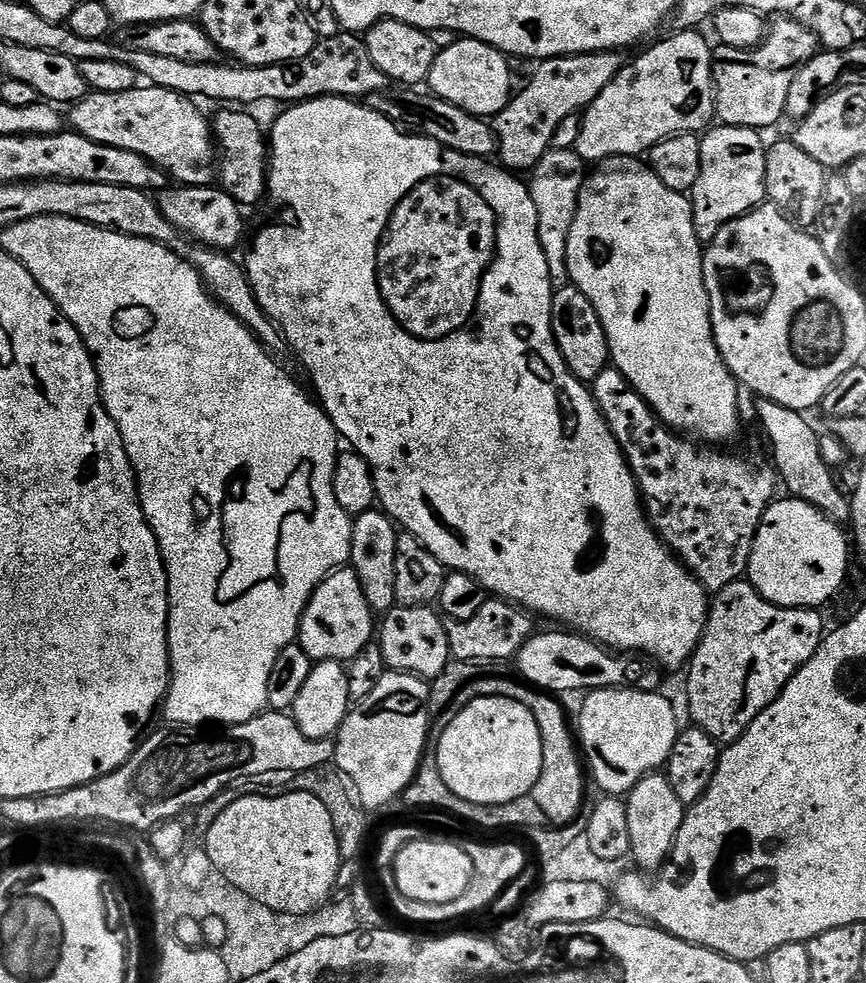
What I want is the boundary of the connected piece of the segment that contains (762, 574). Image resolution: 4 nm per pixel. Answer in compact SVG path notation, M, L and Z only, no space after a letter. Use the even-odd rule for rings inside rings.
M791 498L777 499L764 511L764 517L758 526L748 563L747 579L758 590L758 594L772 604L783 608L823 609L822 606L827 600L832 600L839 594L840 587L848 576L850 540L845 529L843 532L840 528L843 527L837 521L806 502Z

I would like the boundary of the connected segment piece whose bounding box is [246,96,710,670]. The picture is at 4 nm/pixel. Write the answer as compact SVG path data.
M319 96L319 97L318 97L318 98L314 98L314 99L313 99L313 100L304 100L304 101L302 101L302 103L300 103L300 104L293 104L293 105L291 105L291 106L288 106L288 107L285 107L285 108L284 108L284 109L283 109L283 111L281 111L281 112L284 112L284 113L282 113L282 114L281 114L281 116L280 116L280 117L278 117L278 118L277 118L277 120L276 120L276 121L274 121L274 122L273 122L273 124L272 124L272 132L271 132L271 128L270 128L270 151L269 151L269 154L268 154L268 190L267 190L267 193L266 193L266 203L265 203L265 204L264 204L264 205L263 205L263 208L264 208L264 207L265 207L265 208L264 208L264 225L262 225L262 226L261 226L261 228L260 228L260 229L258 229L258 230L257 230L257 232L256 232L256 233L254 233L254 234L253 234L253 236L252 236L252 249L250 249L250 250L249 250L249 252L248 252L248 260L247 260L247 259L246 259L246 271L247 271L247 273L248 273L248 280L249 280L249 282L251 282L251 283L252 283L252 289L253 289L253 290L254 290L254 294L255 294L255 295L256 295L256 297L257 297L257 298L258 298L258 302L259 302L259 303L260 303L260 305L261 305L261 306L262 306L262 310L263 310L263 311L264 311L264 313L266 313L266 315L267 315L267 316L269 316L269 317L270 317L270 319L272 319L272 320L273 320L273 321L274 321L274 323L275 323L275 324L276 324L276 326L277 326L277 328L279 328L279 329L280 329L280 331L281 331L281 332L283 332L283 333L284 333L284 339L285 339L285 340L287 340L287 341L288 341L288 346L289 346L289 349L291 349L291 351L292 351L292 352L293 352L293 353L294 353L294 352L295 352L295 351L296 351L296 356L297 356L297 358L298 358L298 359L300 359L300 364L301 364L301 366L302 366L302 367L304 367L304 368L305 368L305 370L306 370L306 371L308 371L308 376L309 376L309 378L310 378L310 379L312 379L312 384L313 384L313 386L314 386L314 387L316 387L316 392L315 392L315 391L314 391L314 396L315 396L315 399L316 399L316 400L317 400L317 401L318 401L318 403L319 403L319 405L320 405L320 407L321 407L321 408L323 408L323 409L324 409L324 412L325 412L325 413L326 413L326 415L327 415L327 416L328 416L328 417L330 417L330 418L331 418L331 419L332 419L332 425L333 425L333 426L335 426L335 427L336 427L336 430L337 430L337 433L338 433L338 436L339 436L339 439L340 439L340 440L341 440L341 441L343 441L343 443L344 443L344 444L345 444L345 445L347 445L347 447L348 447L348 448L349 448L349 449L351 449L351 451L354 451L354 452L356 452L356 453L357 453L357 454L358 454L358 455L360 455L360 456L361 456L361 457L362 457L362 458L363 458L363 460L364 460L364 461L365 461L365 462L367 462L367 463L368 463L368 465L369 465L369 466L370 466L370 470L371 470L371 471L372 471L372 477L373 477L373 478L374 478L374 486L375 486L375 487L376 487L376 498L377 498L377 501L378 501L378 504L379 504L379 507L380 507L380 508L381 508L381 509L383 509L383 511L384 511L384 512L385 512L385 513L387 513L387 515L389 515L389 516L391 516L391 517L392 517L392 519L393 519L393 521L395 521L395 523L396 523L396 524L397 524L397 525L399 525L399 527L400 527L400 528L401 528L401 529L403 529L403 531L404 531L404 532L405 532L405 533L407 533L407 535L409 535L409 536L413 536L413 537L414 537L414 538L418 538L418 542L422 542L422 546L426 546L426 550L430 550L430 554L434 554L434 558L438 558L438 562L442 562L442 563L443 563L443 564L444 564L444 566L445 566L445 569L448 569L448 570L451 570L451 571L453 571L453 572L461 572L461 573L462 573L462 574L470 574L470 578L474 578L474 579L475 579L475 580L476 580L476 581L478 581L478 582L479 582L479 584L480 584L480 585L482 585L482 587L483 587L483 588L484 588L484 590L485 590L485 593L488 593L488 594L491 594L491 595L492 595L492 596L493 596L493 597L496 597L496 598L499 598L499 599L502 599L502 600L506 600L506 601L508 601L508 603L509 603L509 604L515 604L515 605L517 605L517 606L519 606L519 607L521 607L521 608L523 608L523 609L524 609L524 611L525 611L525 612L527 612L527 613L529 613L529 614L535 614L535 615L536 615L536 616L537 616L537 617L539 617L539 616L538 616L538 615L540 615L540 616L545 616L545 618L546 618L546 619L548 619L548 620L557 620L557 622L558 622L558 623L560 623L560 624L557 624L557 625L560 625L560 626L563 626L563 627L564 627L564 628L565 628L565 629L568 629L568 630L575 630L575 631L576 631L576 632L577 632L577 633L579 633L579 635L582 635L582 636L586 636L586 637L588 637L588 639L589 639L589 640L595 640L595 641L596 641L596 643L597 643L597 644L603 644L603 645L604 645L604 647L605 647L605 648L607 648L607 649L609 649L609 650L611 650L611 651L612 651L612 652L613 652L613 653L616 653L616 654L632 654L632 653L628 653L628 652L641 652L641 654L642 654L642 655L644 655L644 656L653 656L653 658L654 658L654 659L656 659L656 660L657 660L657 661L656 661L656 660L653 660L653 661L655 661L655 663L656 663L656 664L657 664L657 665L659 665L659 667L660 667L660 668L661 668L661 669L664 669L664 670L667 670L667 668L680 668L680 667L681 667L681 668L680 668L680 669L683 669L683 668L684 668L684 667L685 667L685 665L687 665L687 664L688 664L688 663L689 663L689 661L691 661L691 659L692 659L692 656L693 656L693 654L695 654L695 652L696 652L696 647L697 647L697 646L699 646L699 645L700 645L700 639L702 639L702 637L704 637L704 628L705 628L705 627L706 627L706 626L707 626L707 624L708 624L708 609L709 609L709 607L710 607L710 596L709 596L709 593L708 593L708 592L707 592L707 591L706 591L706 589L704 589L704 587L703 587L703 586L701 586L701 585L700 585L700 581L699 581L699 580L697 580L697 579L696 579L696 577L695 577L695 576L693 576L693 575L692 575L692 573L691 573L691 572L689 572L689 571L688 571L688 569L687 569L687 568L685 568L685 567L684 567L684 565L683 565L683 564L681 564L681 563L680 563L680 561L679 561L679 559L678 559L678 557L677 557L677 555L676 555L676 553L675 553L675 552L673 552L673 551L672 551L672 549L671 549L671 547L669 547L669 545L667 545L667 544L665 544L665 543L664 543L664 541L663 541L663 540L661 540L661 538L660 538L660 536L659 536L659 535L658 535L658 534L657 534L657 532L655 532L655 530L654 530L654 529L653 529L653 528L652 528L652 524L651 524L651 523L650 523L650 522L649 522L649 520L648 520L648 513L647 513L647 512L645 512L645 511L644 511L644 502L643 502L643 500L641 500L641 499L640 499L640 488L639 488L639 487L638 487L638 485L637 485L637 484L636 484L636 476L635 476L635 474L633 474L633 472L632 472L632 468L631 468L631 467L630 467L630 466L629 466L629 465L628 465L628 459L627 459L627 458L626 458L626 457L625 457L625 456L624 456L624 452L623 452L623 450L622 450L622 449L621 449L621 448L620 448L620 443L619 443L619 442L617 442L617 441L616 441L616 439L615 439L615 438L614 438L614 434L613 434L613 433L612 433L612 431L611 431L611 430L610 430L610 426L609 426L609 425L608 425L608 423L607 423L607 422L606 422L606 418L605 418L605 417L604 417L604 415L603 415L603 414L602 414L602 413L600 413L600 407L599 407L599 406L598 406L598 405L596 405L596 400L595 400L595 399L594 399L594 398L593 398L593 397L592 397L592 393L591 393L591 391L590 391L590 388L589 388L589 385L588 385L588 384L587 384L587 383L585 383L585 381L583 381L583 380L580 380L580 379L578 379L578 378L577 378L577 376L574 376L574 375L572 375L572 371L570 371L570 369L569 369L569 368L568 368L568 367L567 367L567 366L566 366L566 362L565 362L565 361L564 361L564 359L563 359L563 358L562 358L562 354L561 354L561 353L560 353L560 351L559 351L559 350L558 350L558 346L557 346L557 345L556 345L556 339L555 339L555 338L554 338L554 334L553 334L553 333L552 333L552 294L553 294L553 288L552 288L552 286L551 286L551 280L550 280L550 267L549 267L549 266L546 266L546 254L542 254L542 242L540 242L540 241L539 241L539 238L538 238L538 211L537 211L537 210L536 210L536 209L535 209L535 206L534 206L534 199L532 199L532 197L531 197L531 190L530 190L530 188L529 188L529 185L528 185L528 184L527 184L527 183L525 183L525 181L524 181L524 180L523 180L523 179L521 179L521 177L520 177L520 176L519 176L519 175L516 175L516 174L513 174L513 173L511 173L511 172L509 172L509 171L508 171L508 169L507 169L507 168L505 168L505 167L503 167L503 166L501 166L501 165L500 165L500 164L499 164L499 163L496 163L496 162L489 162L489 161L488 161L488 160L487 160L487 159L484 159L484 158L481 158L481 157L479 157L479 156L467 156L467 155L466 155L466 154L462 154L462 153L461 153L461 152L455 152L455 151L454 151L454 150L450 150L450 149L449 149L449 148L447 148L447 147L446 147L446 146L442 146L442 145L441 145L441 144L439 144L439 143L438 143L438 142L434 142L434 141L433 141L433 140L431 140L431 139L430 139L430 138L426 138L426 137L425 137L425 136L418 136L418 135L415 135L415 134L413 134L413 133L411 133L411 132L409 132L409 131L407 131L407 130L405 130L405 129L404 129L404 128L403 128L403 127L401 127L401 125L398 125L398 124L395 124L395 123L394 123L394 122L393 122L393 120L387 120L387 119L386 119L386 117L384 117L384 116L383 116L383 115L382 115L382 114L378 114L378 113L377 113L377 112L376 112L376 111L374 111L374 110L373 110L373 108L369 108L369 107L368 107L368 105L367 105L367 103L364 103L364 102L361 102L361 101L359 101L359 100L350 100L350 99L348 99L348 97L346 97L346 96Z

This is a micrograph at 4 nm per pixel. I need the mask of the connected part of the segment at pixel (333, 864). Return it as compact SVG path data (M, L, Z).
M285 791L285 796L245 796L226 807L214 818L208 833L202 836L202 847L208 852L214 868L242 894L250 894L262 906L270 906L275 912L305 916L323 908L331 898L341 866L338 834L330 818L330 810L314 798L314 794Z

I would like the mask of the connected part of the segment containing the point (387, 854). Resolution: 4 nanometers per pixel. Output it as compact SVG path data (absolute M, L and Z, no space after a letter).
M392 828L380 840L380 884L384 887L384 892L388 895L388 900L392 903L392 908L404 920L409 920L412 924L444 924L447 920L460 920L463 916L472 916L475 912L480 912L483 908L491 909L505 890L514 883L518 877L525 875L524 852L516 844L471 844L467 845L472 863L472 881L462 894L454 902L445 904L423 904L414 902L398 890L398 882L394 878L393 862L410 841L417 839L418 832L412 828Z

